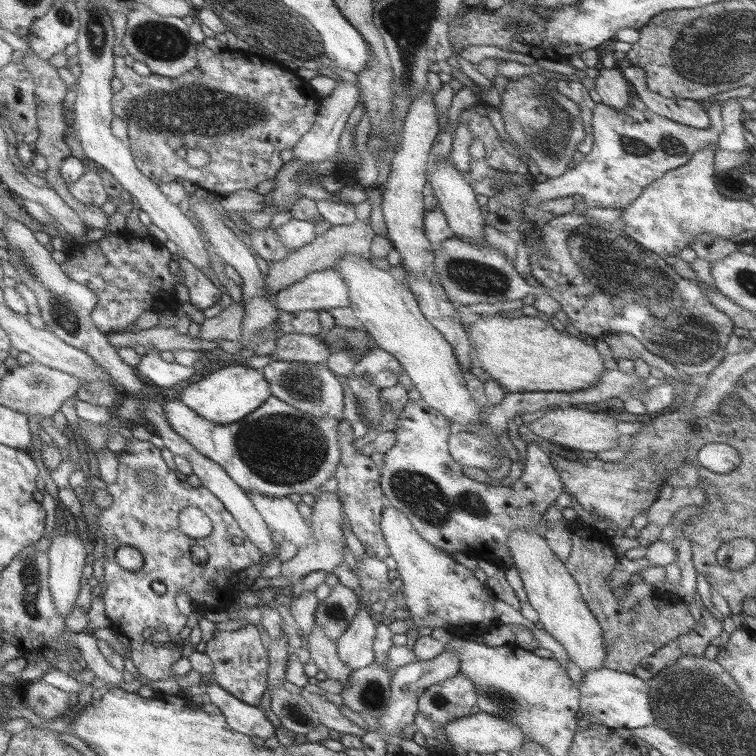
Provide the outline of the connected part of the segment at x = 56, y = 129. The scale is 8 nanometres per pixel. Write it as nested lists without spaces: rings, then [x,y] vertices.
[[[25,54],[25,58],[23,58],[23,66],[25,66],[25,70],[31,74],[31,78],[33,78],[33,84],[35,84],[35,104],[37,104],[37,130],[39,130],[39,136],[37,136],[37,140],[35,140],[35,154],[37,156],[41,156],[41,158],[45,158],[45,162],[47,162],[47,176],[45,176],[45,182],[47,182],[47,186],[51,186],[55,192],[57,192],[57,196],[81,218],[81,222],[85,224],[85,226],[89,226],[89,230],[91,228],[97,228],[97,230],[103,230],[105,226],[107,226],[107,214],[105,212],[101,212],[101,208],[97,208],[97,206],[85,206],[85,204],[81,204],[81,202],[75,202],[75,198],[71,198],[71,194],[69,194],[69,190],[67,190],[67,182],[61,178],[61,174],[59,174],[59,166],[61,166],[61,162],[69,156],[69,148],[65,146],[65,124],[63,124],[63,108],[59,106],[61,102],[63,102],[63,98],[65,98],[65,90],[67,90],[67,86],[65,86],[65,82],[61,82],[61,78],[55,74],[55,68],[53,66],[49,66],[49,62],[41,62],[41,60],[37,60],[33,54]]]

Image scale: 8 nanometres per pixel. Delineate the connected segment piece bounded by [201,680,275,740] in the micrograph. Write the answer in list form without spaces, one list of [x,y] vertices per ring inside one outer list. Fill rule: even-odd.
[[[201,682],[201,688],[205,688],[205,702],[211,702],[219,712],[225,716],[227,726],[233,732],[245,734],[245,736],[257,736],[261,740],[275,736],[275,728],[269,724],[269,720],[263,714],[263,708],[249,706],[247,702],[231,696],[227,690],[217,686],[215,682]]]

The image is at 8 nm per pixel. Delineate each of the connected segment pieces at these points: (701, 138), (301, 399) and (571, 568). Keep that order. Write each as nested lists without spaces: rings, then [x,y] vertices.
[[[595,104],[591,114],[593,140],[589,154],[577,158],[573,168],[563,172],[559,178],[535,182],[531,188],[525,188],[519,200],[529,206],[537,206],[539,202],[545,204],[545,200],[579,196],[583,200],[581,206],[587,210],[621,210],[629,206],[653,180],[659,180],[665,172],[673,172],[687,164],[697,150],[719,140],[723,130],[721,106],[711,106],[707,110],[707,118],[711,128],[695,130],[653,114],[651,110],[635,112],[631,106],[615,110],[607,104]]]
[[[273,360],[265,368],[259,370],[269,384],[269,394],[295,408],[303,416],[319,418],[319,420],[339,420],[343,412],[343,388],[337,382],[337,376],[329,368],[321,368],[321,364],[307,362],[279,362]]]
[[[579,520],[567,524],[567,534],[569,534],[569,542],[573,544],[569,544],[569,556],[565,560],[565,568],[573,578],[573,582],[579,586],[581,598],[587,604],[589,612],[597,620],[601,632],[601,646],[605,652],[603,668],[631,674],[643,658],[651,656],[655,650],[661,650],[671,640],[685,636],[693,628],[695,620],[691,618],[687,604],[677,594],[679,578],[681,578],[677,564],[671,564],[667,568],[667,584],[671,586],[671,590],[653,592],[651,596],[645,596],[643,600],[639,600],[637,604],[625,610],[619,606],[619,600],[613,598],[611,594],[613,588],[609,586],[619,562],[619,558],[613,554],[611,534],[609,532],[605,534],[605,542],[597,542],[601,532],[597,534],[597,528],[589,528]]]

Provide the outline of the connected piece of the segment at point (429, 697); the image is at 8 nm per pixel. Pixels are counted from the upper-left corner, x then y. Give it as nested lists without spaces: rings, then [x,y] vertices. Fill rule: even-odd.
[[[455,674],[427,686],[417,698],[417,712],[427,716],[429,722],[439,724],[439,728],[457,722],[459,718],[475,716],[479,706],[473,682],[463,674]]]

